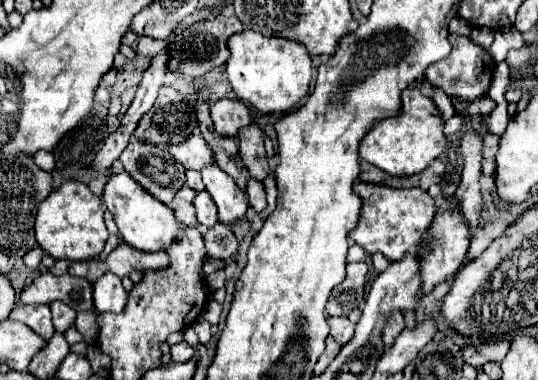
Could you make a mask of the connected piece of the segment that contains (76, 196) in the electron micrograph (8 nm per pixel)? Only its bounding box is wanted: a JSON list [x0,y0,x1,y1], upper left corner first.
[36,181,108,261]

